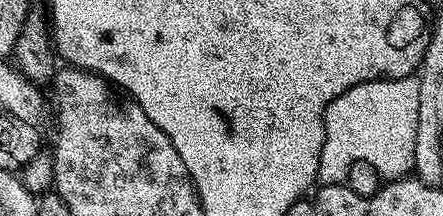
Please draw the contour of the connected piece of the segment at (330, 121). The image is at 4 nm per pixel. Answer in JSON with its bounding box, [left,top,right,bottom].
[316,76,418,185]

